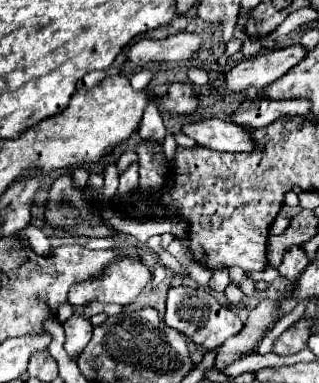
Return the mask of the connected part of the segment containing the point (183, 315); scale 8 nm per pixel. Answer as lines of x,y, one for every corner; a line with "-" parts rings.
171,287
169,289
167,311
165,311
163,321
169,327
185,333
191,341
205,345
207,349
217,349
227,337
235,335
243,327
241,319
231,309
223,309
209,291
193,289
193,287

